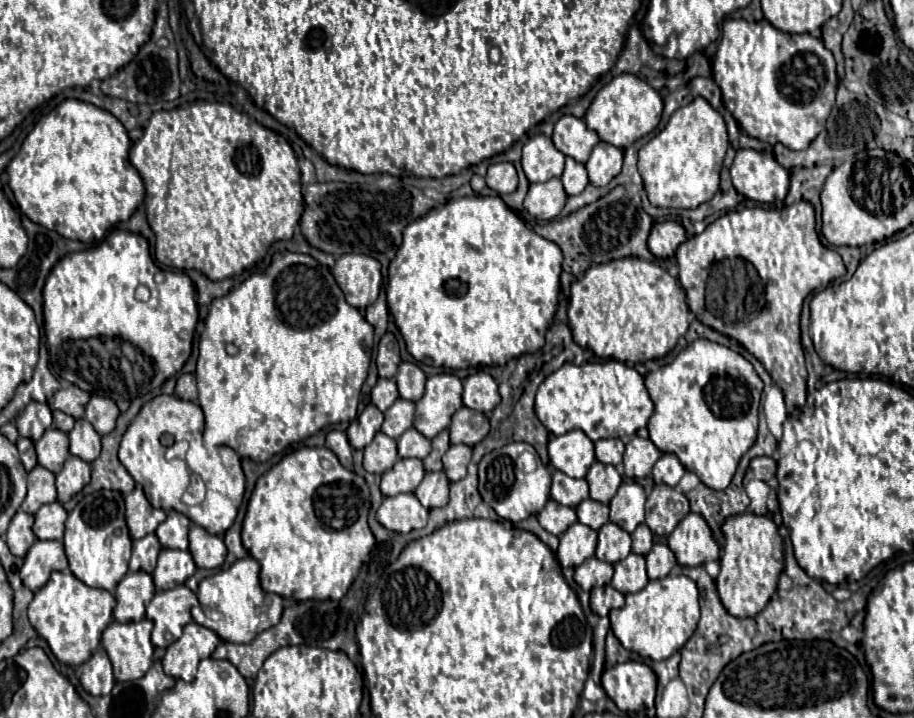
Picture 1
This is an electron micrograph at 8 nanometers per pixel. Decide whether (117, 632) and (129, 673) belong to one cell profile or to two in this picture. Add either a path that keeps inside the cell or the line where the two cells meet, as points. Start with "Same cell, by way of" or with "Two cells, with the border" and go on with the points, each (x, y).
Same cell, by way of (117, 638), (123, 648), (134, 654), (130, 673)

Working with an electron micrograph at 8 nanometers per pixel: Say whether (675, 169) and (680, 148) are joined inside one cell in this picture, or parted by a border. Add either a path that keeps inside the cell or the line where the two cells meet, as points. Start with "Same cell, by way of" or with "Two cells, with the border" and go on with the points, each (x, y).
Same cell, by way of (676, 159)

